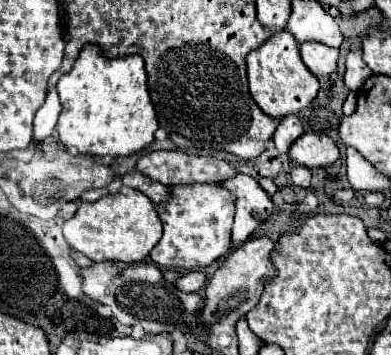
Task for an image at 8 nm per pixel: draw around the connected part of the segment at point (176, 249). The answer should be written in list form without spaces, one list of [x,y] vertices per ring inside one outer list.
[[[209,183],[171,185],[169,189],[171,197],[163,205],[157,205],[157,213],[163,223],[163,237],[149,253],[153,263],[163,269],[195,271],[211,265],[219,257],[225,257],[231,245],[235,195],[221,185]]]

